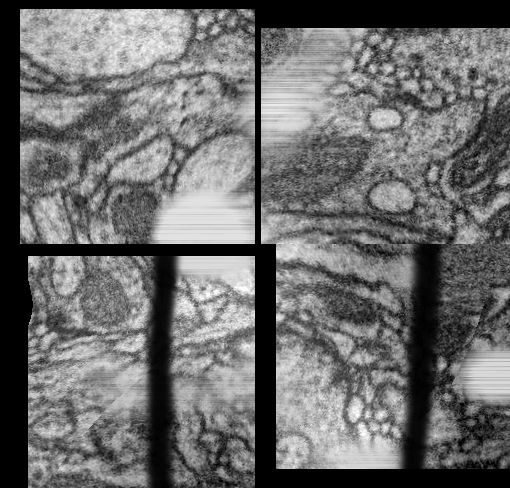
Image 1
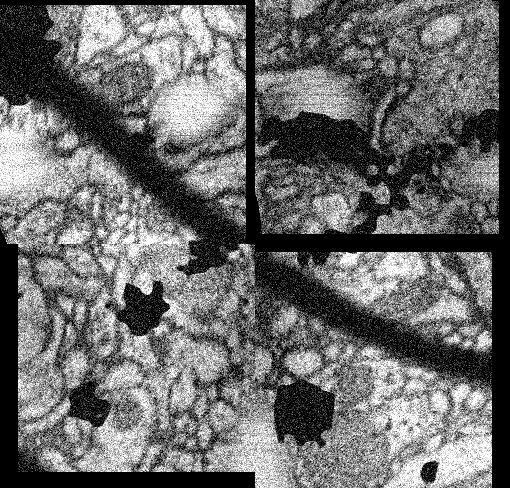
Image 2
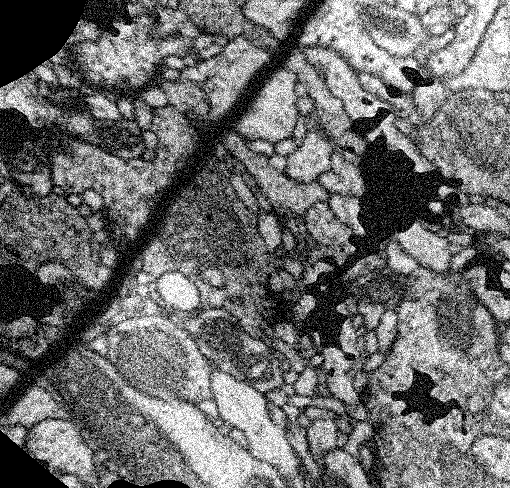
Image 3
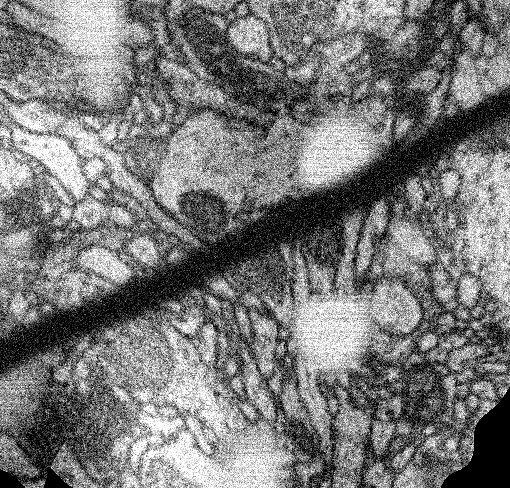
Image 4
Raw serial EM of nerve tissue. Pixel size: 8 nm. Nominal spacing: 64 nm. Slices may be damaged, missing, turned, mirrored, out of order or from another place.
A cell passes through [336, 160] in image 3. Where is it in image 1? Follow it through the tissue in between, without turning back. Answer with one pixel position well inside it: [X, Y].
[202, 288]

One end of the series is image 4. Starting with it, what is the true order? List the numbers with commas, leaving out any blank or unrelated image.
4, 2, 1, 3

